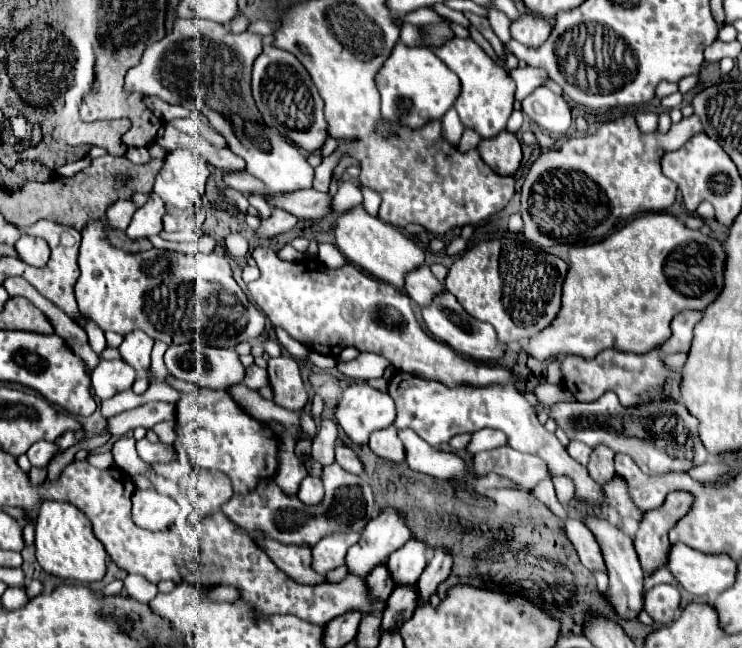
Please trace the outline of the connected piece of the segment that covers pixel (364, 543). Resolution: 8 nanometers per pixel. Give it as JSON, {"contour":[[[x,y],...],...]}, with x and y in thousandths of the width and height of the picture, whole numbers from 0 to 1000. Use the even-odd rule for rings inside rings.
{"contour":[[[520,785],[496,804],[485,835],[472,844],[464,872],[469,875],[469,884],[491,894],[504,875],[523,866],[523,860],[547,835],[553,835],[553,819],[544,810],[542,795],[531,785]]]}

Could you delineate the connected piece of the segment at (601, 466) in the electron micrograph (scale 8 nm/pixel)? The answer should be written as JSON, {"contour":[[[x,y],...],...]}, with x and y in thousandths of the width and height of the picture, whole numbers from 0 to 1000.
{"contour":[[[806,687],[791,718],[796,736],[809,747],[818,745],[827,733],[827,702],[829,699],[815,687]]]}

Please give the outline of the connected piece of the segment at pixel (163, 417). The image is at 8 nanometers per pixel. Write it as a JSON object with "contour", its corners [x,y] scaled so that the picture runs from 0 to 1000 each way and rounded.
{"contour":[[[210,619],[210,622],[197,622],[181,631],[173,631],[167,637],[159,637],[146,647],[146,668],[151,671],[167,671],[170,665],[178,665],[183,659],[208,659],[216,650],[235,650],[235,625],[224,619]]]}

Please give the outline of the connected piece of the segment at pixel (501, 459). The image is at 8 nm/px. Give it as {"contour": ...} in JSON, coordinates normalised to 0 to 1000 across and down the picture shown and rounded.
{"contour":[[[687,687],[668,690],[663,696],[652,696],[639,702],[636,708],[636,736],[655,736],[658,730],[668,730],[674,736],[687,739],[698,752],[717,758],[725,742],[733,739],[733,711],[725,705],[701,699]]]}

